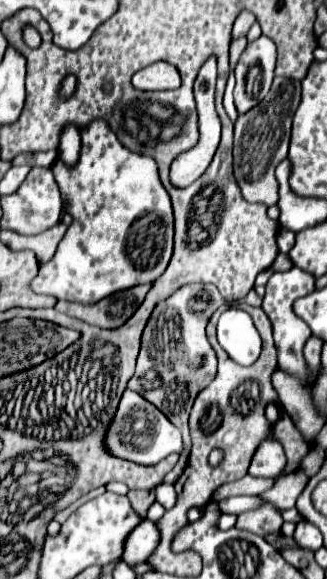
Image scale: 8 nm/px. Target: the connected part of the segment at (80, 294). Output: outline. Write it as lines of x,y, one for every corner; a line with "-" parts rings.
97,120
81,128
81,152
77,164
67,166
63,160
55,160
51,168
61,190
65,212
73,216
73,222
59,242
53,260
43,264
37,278
32,280
33,292
53,294
59,300
95,304
113,292
155,282
165,272
173,254
171,198
159,180
157,162
145,154
137,154
125,148
109,124
105,120

